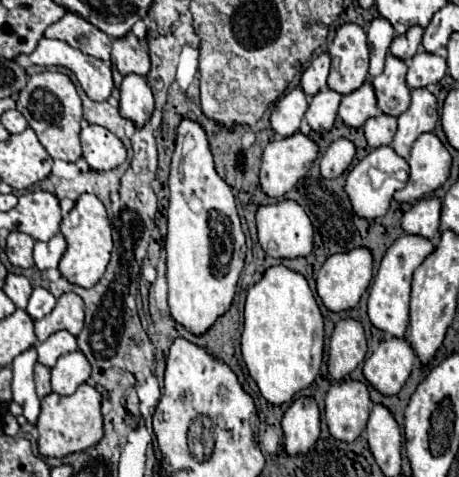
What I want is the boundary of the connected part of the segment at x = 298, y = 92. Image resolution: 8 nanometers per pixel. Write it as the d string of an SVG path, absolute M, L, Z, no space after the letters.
M300 87L290 89L284 97L280 97L274 103L270 115L272 129L282 137L292 135L294 131L300 129L300 119L306 113L306 109L308 109L308 95Z

